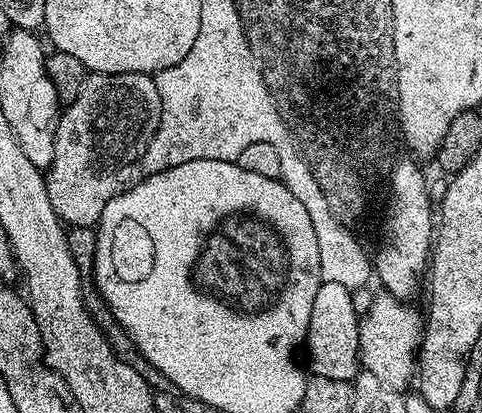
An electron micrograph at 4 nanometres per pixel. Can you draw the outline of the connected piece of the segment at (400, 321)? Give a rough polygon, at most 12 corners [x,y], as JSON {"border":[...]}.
{"border":[[387,293],[360,323],[360,361],[387,387],[413,380],[423,316]]}

